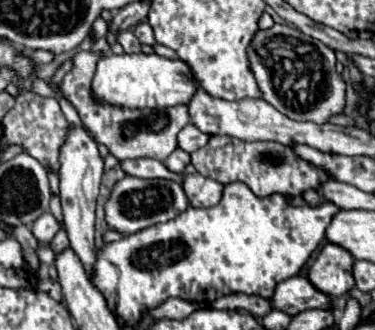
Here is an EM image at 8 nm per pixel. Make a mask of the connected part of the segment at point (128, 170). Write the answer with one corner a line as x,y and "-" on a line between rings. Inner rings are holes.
132,159
132,161
120,161
120,167
126,175
134,177
146,177
146,179
172,179
178,181
182,175
176,175
164,167
162,161
158,159

